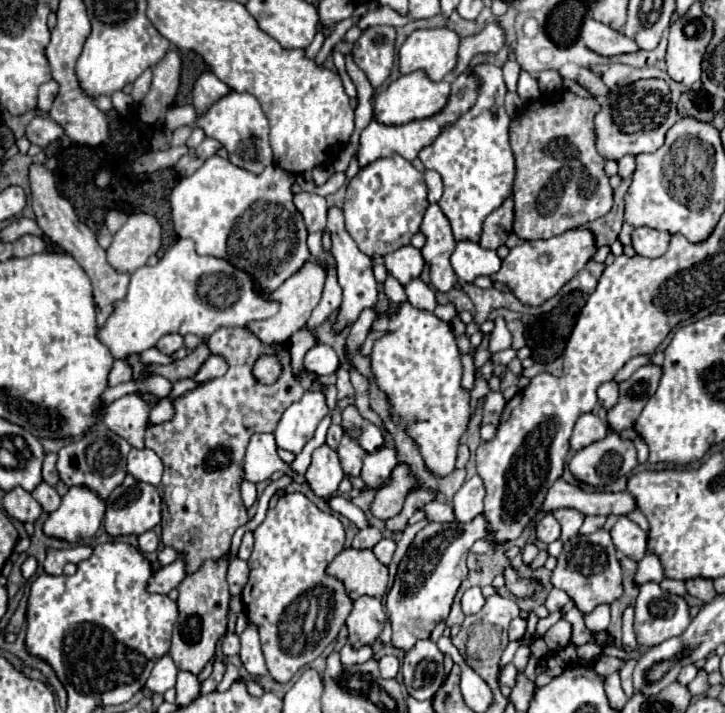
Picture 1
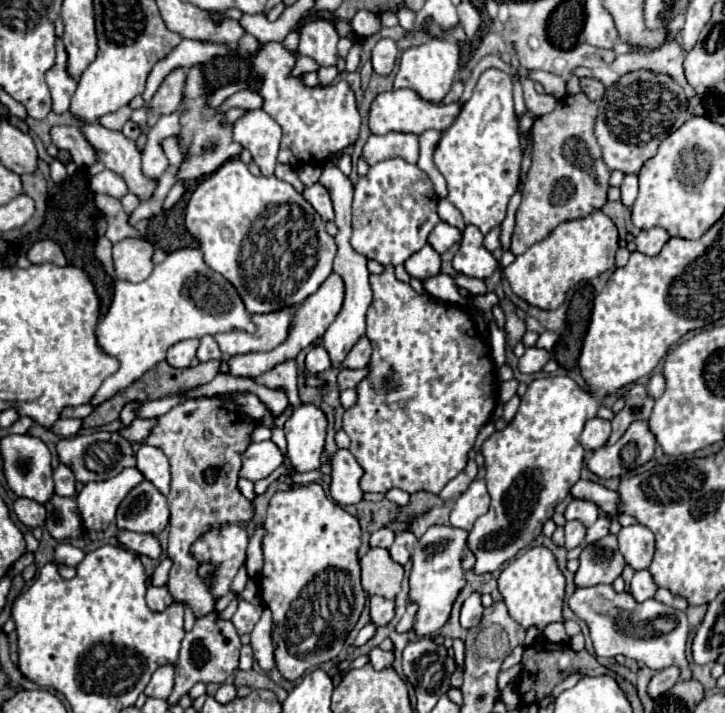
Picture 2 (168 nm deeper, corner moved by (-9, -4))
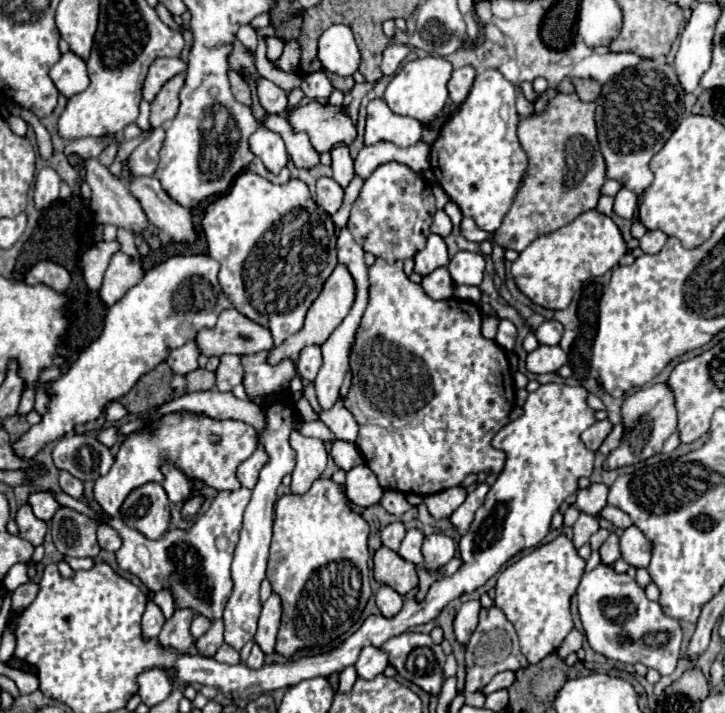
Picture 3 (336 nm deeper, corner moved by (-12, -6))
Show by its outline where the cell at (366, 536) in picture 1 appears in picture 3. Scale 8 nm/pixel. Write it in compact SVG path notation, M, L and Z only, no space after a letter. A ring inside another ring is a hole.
M396 520L396 522L388 524L388 526L380 532L380 538L382 538L382 544L384 544L384 546L388 546L390 550L398 550L404 534L406 534L404 524L402 524L400 520Z

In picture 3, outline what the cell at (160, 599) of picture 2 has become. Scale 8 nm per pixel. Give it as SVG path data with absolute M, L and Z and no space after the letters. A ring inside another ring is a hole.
M150 600L146 604L146 612L142 616L142 632L144 632L144 638L156 638L160 634L160 628L164 626L164 614L162 610Z

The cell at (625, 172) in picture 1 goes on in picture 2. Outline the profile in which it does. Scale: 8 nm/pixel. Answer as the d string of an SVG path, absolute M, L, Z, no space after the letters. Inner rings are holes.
M627 174L623 184L621 184L621 202L625 206L631 206L637 198L637 176L635 174Z

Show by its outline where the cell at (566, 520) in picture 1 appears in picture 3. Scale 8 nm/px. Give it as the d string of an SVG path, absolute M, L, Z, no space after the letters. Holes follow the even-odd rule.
M592 484L586 490L578 490L574 506L580 512L598 518L600 512L604 510L604 506L606 506L606 496L608 496L608 486L604 486L604 484Z

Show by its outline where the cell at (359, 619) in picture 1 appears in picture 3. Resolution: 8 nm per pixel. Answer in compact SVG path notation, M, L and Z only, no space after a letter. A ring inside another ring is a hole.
M380 586L380 590L376 592L376 606L386 618L396 616L402 610L402 604L404 604L404 598L388 586Z

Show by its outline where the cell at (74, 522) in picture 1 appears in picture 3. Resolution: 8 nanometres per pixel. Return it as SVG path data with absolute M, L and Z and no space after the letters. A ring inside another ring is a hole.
M190 412L168 414L156 422L148 422L142 432L130 434L116 454L114 466L110 472L96 480L94 484L94 500L100 504L102 512L116 518L126 496L146 484L146 482L162 482L164 476L160 472L162 462L176 464L190 478L198 478L214 490L240 490L242 484L236 478L236 468L242 460L250 458L258 446L258 432L244 422L236 420L214 420L208 416L194 416Z

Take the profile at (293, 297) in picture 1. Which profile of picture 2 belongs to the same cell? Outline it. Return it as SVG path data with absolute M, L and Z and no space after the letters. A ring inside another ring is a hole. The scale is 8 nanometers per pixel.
M297 306L283 308L269 314L253 314L253 332L231 330L225 334L215 334L215 342L219 344L225 356L237 356L247 352L269 352L277 348L287 338L287 326L291 324Z

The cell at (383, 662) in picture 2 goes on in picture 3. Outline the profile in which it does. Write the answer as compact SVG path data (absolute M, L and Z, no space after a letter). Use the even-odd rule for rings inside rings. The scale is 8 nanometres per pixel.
M368 646L360 652L358 662L354 664L358 670L358 676L364 680L374 680L378 674L384 672L384 668L388 666L388 654L382 648L376 646Z

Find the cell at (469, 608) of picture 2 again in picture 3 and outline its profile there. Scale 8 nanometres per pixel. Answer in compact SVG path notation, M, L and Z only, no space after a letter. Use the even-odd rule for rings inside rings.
M468 600L462 604L462 608L456 614L454 620L454 632L456 632L456 640L466 644L468 638L472 636L472 632L478 626L478 612L480 612L480 602L478 600Z

